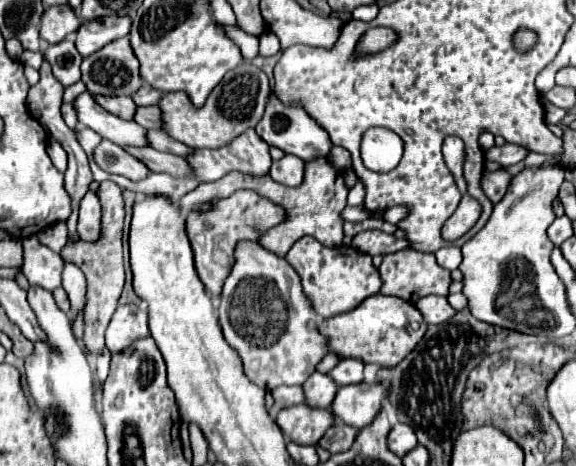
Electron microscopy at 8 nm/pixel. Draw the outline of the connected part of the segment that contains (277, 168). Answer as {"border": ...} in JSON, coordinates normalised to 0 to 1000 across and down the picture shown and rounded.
{"border":[[[495,333],[491,341],[474,345],[474,354],[467,363],[467,376],[481,393],[491,393],[491,397],[505,397],[509,401],[509,397],[519,397],[526,388],[526,363],[530,363],[530,350],[519,337]]]}

